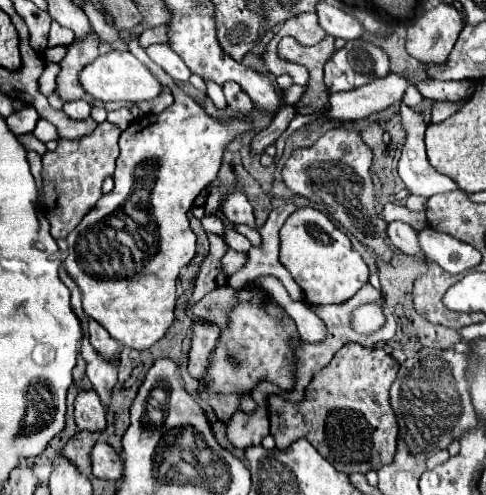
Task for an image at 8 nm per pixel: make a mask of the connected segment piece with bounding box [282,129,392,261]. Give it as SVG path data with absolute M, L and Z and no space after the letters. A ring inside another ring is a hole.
M330 129L312 147L292 151L290 159L282 167L282 179L288 189L296 195L310 199L316 205L330 209L330 215L340 221L360 243L376 251L384 261L392 257L390 245L386 243L386 223L378 217L374 187L370 177L372 151L362 143L356 131Z

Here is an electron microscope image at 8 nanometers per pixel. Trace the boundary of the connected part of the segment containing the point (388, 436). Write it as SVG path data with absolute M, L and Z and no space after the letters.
M346 343L324 369L314 373L302 401L290 401L282 393L268 397L266 409L276 447L286 449L294 441L306 439L326 461L346 475L368 473L388 465L394 457L398 437L398 423L390 409L388 391L398 367L384 349Z

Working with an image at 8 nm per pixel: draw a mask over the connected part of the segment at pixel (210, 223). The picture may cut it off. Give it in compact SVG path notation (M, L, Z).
M204 216L201 222L206 232L216 233L224 239L224 225L216 216Z

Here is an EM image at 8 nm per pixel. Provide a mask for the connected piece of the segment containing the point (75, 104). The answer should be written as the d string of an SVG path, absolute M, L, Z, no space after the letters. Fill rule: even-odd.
M82 99L82 101L72 101L72 103L64 103L64 113L74 119L74 121L84 121L90 117L90 105Z

